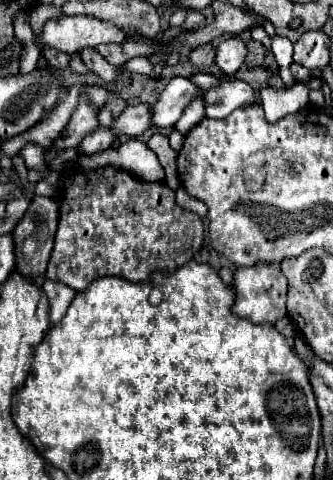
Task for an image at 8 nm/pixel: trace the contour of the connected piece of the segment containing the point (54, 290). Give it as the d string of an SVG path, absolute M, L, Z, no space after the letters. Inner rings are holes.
M45 278L45 282L43 282L43 290L51 304L51 324L57 324L63 318L63 314L67 312L69 304L75 296L75 290L57 280L49 280L49 278Z

